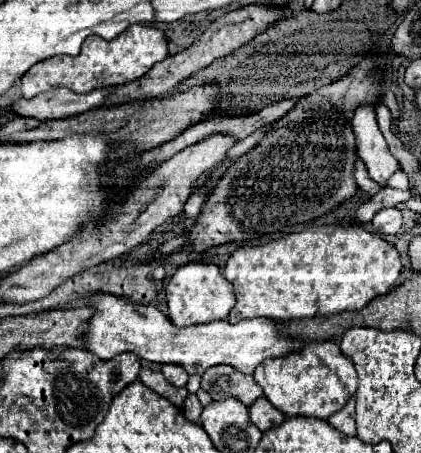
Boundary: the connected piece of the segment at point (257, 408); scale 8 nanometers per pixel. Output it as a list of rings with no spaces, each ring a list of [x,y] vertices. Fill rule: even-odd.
[[[259,397],[251,407],[249,407],[249,413],[251,413],[251,421],[261,429],[261,431],[267,431],[279,423],[283,423],[285,415],[281,411],[277,411],[275,407],[271,407],[271,403],[265,399],[265,397]]]

